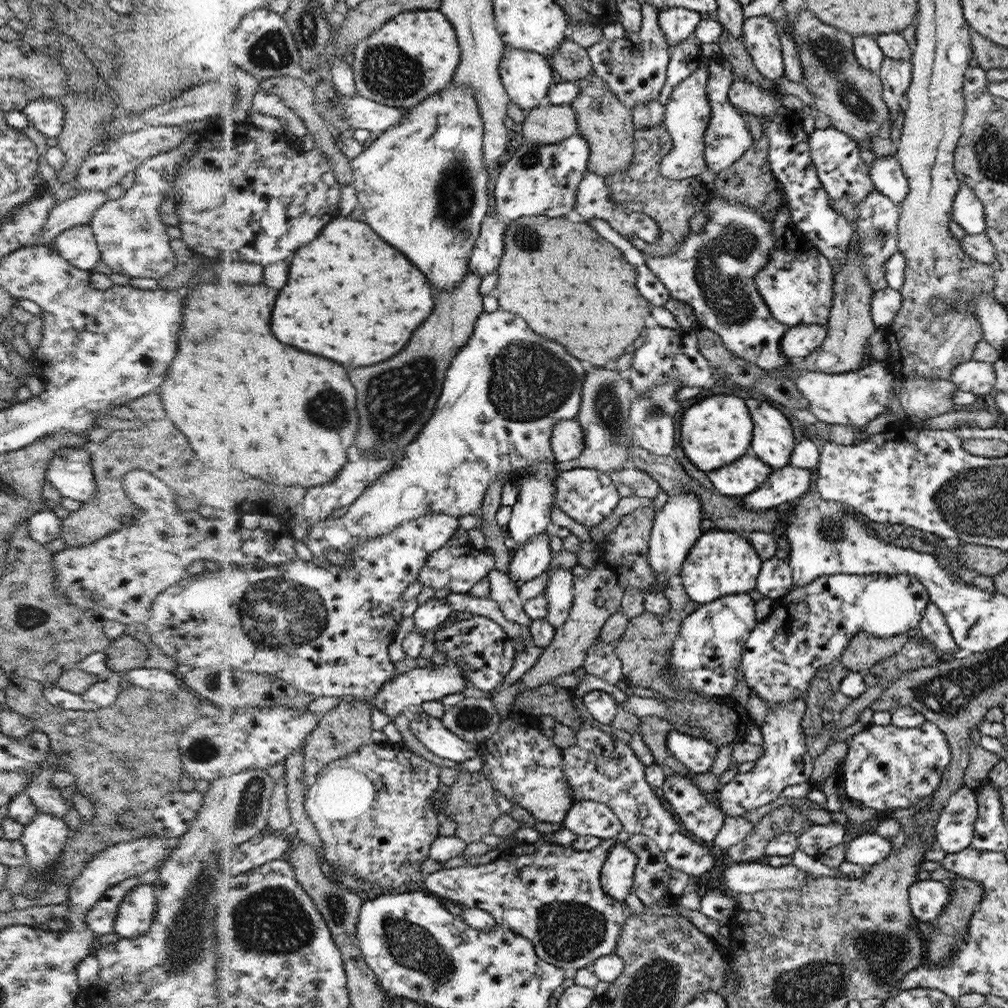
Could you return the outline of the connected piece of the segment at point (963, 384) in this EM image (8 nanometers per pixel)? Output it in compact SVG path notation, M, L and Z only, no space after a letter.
M970 360L958 364L949 380L957 390L970 392L980 398L989 399L995 393L996 374L993 364Z

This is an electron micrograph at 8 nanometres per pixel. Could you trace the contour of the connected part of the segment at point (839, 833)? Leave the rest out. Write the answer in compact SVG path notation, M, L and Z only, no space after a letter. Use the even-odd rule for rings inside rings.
M813 824L797 837L798 847L804 854L819 858L825 851L849 839L845 826L834 824Z

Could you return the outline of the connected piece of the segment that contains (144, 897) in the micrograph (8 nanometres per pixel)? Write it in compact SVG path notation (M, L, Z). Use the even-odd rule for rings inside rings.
M138 884L124 896L117 910L114 932L120 937L134 939L145 934L152 925L157 900L152 884Z

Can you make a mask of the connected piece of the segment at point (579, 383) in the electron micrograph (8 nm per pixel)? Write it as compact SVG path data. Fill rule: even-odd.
M483 311L474 323L468 345L453 360L433 418L419 438L409 445L406 458L392 472L376 480L343 517L312 525L306 543L314 556L326 560L330 551L350 556L360 543L388 535L400 525L428 513L442 512L457 517L476 514L480 523L483 498L492 479L504 475L508 480L512 470L522 474L532 463L555 461L552 450L554 425L580 414L586 374L580 360L570 356L560 344L532 332L520 316L516 320L516 314L512 312Z

